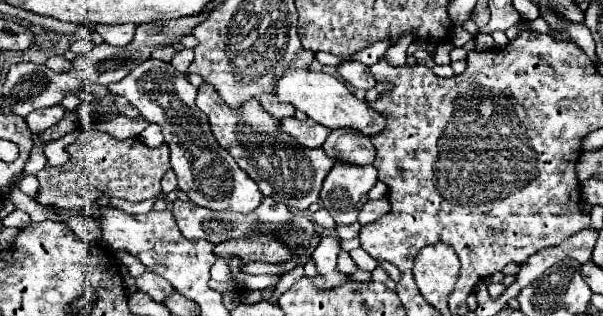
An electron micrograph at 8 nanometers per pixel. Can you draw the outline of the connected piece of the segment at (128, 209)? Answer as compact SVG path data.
M160 193L159 195L157 195L157 197L153 197L151 199L148 199L147 201L143 201L140 203L132 203L124 199L111 198L109 204L114 208L122 210L128 214L142 214L151 211L153 209L153 203L157 199L164 198L166 198L166 195L163 193Z

